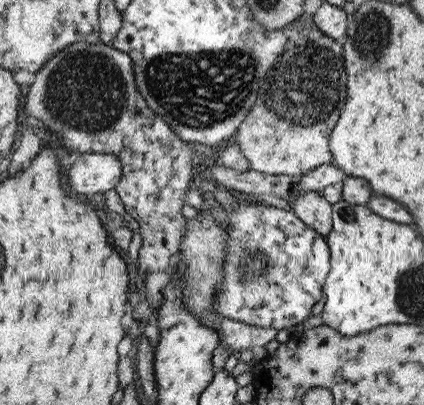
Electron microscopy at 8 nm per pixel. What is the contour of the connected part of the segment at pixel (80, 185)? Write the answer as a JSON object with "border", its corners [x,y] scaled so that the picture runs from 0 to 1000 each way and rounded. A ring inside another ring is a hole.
{"border":[[[269,380],[179,383],[156,422],[156,457],[175,477],[208,486],[264,467],[288,437],[281,393]]]}

